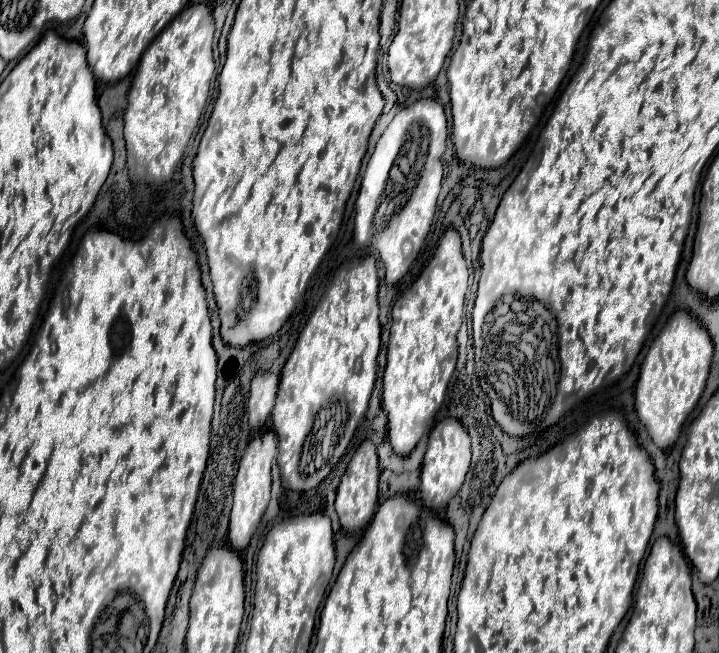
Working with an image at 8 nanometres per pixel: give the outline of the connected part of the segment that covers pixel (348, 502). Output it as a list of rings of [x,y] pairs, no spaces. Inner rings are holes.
[[[365,440],[353,454],[351,462],[347,464],[347,470],[339,482],[337,488],[337,500],[335,500],[335,512],[339,516],[339,522],[343,530],[357,532],[365,530],[371,522],[375,508],[377,508],[377,480],[379,480],[379,468],[377,468],[377,452],[375,444],[371,440]]]

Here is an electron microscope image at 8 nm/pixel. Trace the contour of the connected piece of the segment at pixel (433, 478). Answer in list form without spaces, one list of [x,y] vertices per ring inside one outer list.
[[[445,418],[429,434],[429,444],[427,444],[427,452],[425,452],[423,468],[421,468],[423,504],[427,508],[445,508],[447,502],[459,492],[465,480],[465,474],[469,470],[469,462],[471,462],[471,450],[469,450],[467,430],[461,426],[457,418]]]

